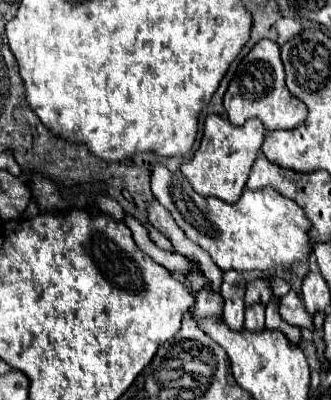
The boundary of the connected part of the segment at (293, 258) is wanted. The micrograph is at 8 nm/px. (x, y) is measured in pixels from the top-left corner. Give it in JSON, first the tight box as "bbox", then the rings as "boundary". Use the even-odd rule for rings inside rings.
{"bbox":[152,166,314,272],"boundary":[[[164,166],[152,168],[152,192],[156,200],[172,214],[176,224],[184,234],[204,248],[222,272],[238,270],[292,270],[298,262],[308,260],[314,252],[314,242],[310,238],[312,222],[306,218],[304,210],[278,194],[272,188],[264,190],[244,190],[240,202],[228,204],[220,198],[200,196],[192,190],[188,180],[180,172],[168,172]]]}

